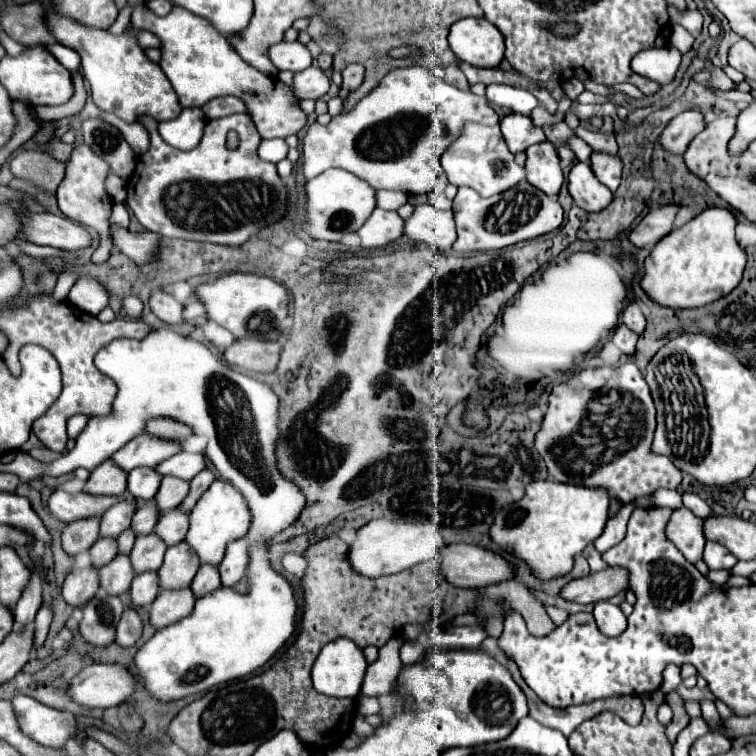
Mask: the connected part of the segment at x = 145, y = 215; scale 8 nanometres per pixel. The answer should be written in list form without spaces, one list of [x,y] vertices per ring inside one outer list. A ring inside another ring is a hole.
[[[241,113],[207,121],[201,143],[191,151],[169,147],[157,133],[155,119],[141,117],[139,121],[149,131],[151,147],[139,157],[135,169],[137,181],[131,181],[133,197],[127,197],[125,203],[147,231],[163,237],[237,247],[287,215],[289,191],[277,167],[255,155],[255,145],[261,143],[261,135],[249,115]],[[231,129],[239,135],[235,149],[227,147],[227,131]]]

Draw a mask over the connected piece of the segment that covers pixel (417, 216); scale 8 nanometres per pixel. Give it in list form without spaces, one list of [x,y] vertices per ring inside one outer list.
[[[431,203],[417,205],[415,213],[405,221],[405,235],[413,241],[429,243],[433,249],[449,251],[457,239],[453,211],[439,211]]]

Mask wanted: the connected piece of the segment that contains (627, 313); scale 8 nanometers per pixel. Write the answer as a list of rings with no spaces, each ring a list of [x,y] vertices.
[[[631,301],[631,303],[625,307],[625,311],[623,311],[623,323],[625,323],[631,331],[635,331],[635,333],[643,333],[643,329],[645,329],[645,317],[643,317],[641,307],[639,307],[637,301]]]

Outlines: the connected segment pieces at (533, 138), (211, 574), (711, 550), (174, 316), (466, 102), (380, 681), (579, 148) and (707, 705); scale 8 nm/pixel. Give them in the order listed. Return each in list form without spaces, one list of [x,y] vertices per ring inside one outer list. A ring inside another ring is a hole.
[[[509,113],[501,119],[501,133],[511,153],[525,151],[529,145],[545,141],[545,133],[541,127],[533,123],[529,115],[523,113]]]
[[[201,565],[193,583],[191,583],[191,589],[193,589],[193,595],[199,599],[199,597],[205,597],[209,593],[213,593],[215,589],[221,587],[221,581],[219,581],[219,571],[217,567],[211,567],[211,565]]]
[[[707,541],[703,561],[709,569],[731,569],[737,563],[737,559],[723,545],[717,545],[717,541]]]
[[[155,291],[149,299],[151,311],[167,325],[183,323],[183,305],[165,291]]]
[[[425,67],[393,69],[349,113],[333,117],[327,125],[309,125],[307,135],[303,139],[303,173],[307,179],[313,179],[331,167],[339,167],[369,181],[369,185],[373,185],[375,189],[397,189],[405,193],[443,193],[447,187],[447,179],[441,167],[441,155],[461,135],[465,123],[499,125],[499,115],[485,97],[427,95]]]
[[[397,635],[389,639],[385,647],[379,649],[379,659],[367,667],[365,679],[363,679],[363,695],[371,697],[381,697],[383,693],[389,693],[389,681],[397,679],[403,663],[399,659],[399,647],[403,645],[403,637]]]
[[[571,137],[569,139],[569,147],[575,151],[577,161],[589,161],[589,157],[593,153],[593,149],[583,139],[579,139],[579,137]]]
[[[703,699],[701,701],[701,715],[709,721],[709,723],[715,723],[719,719],[719,713],[715,709],[715,703],[709,701],[709,699]]]

